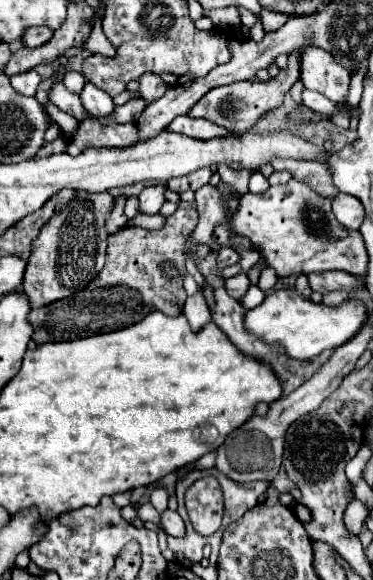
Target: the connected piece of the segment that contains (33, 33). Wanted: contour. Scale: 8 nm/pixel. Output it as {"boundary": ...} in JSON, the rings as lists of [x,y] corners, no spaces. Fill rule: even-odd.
{"boundary":[[[29,27],[25,33],[23,33],[23,41],[27,47],[39,47],[43,43],[47,43],[51,39],[53,31],[49,27]]]}

